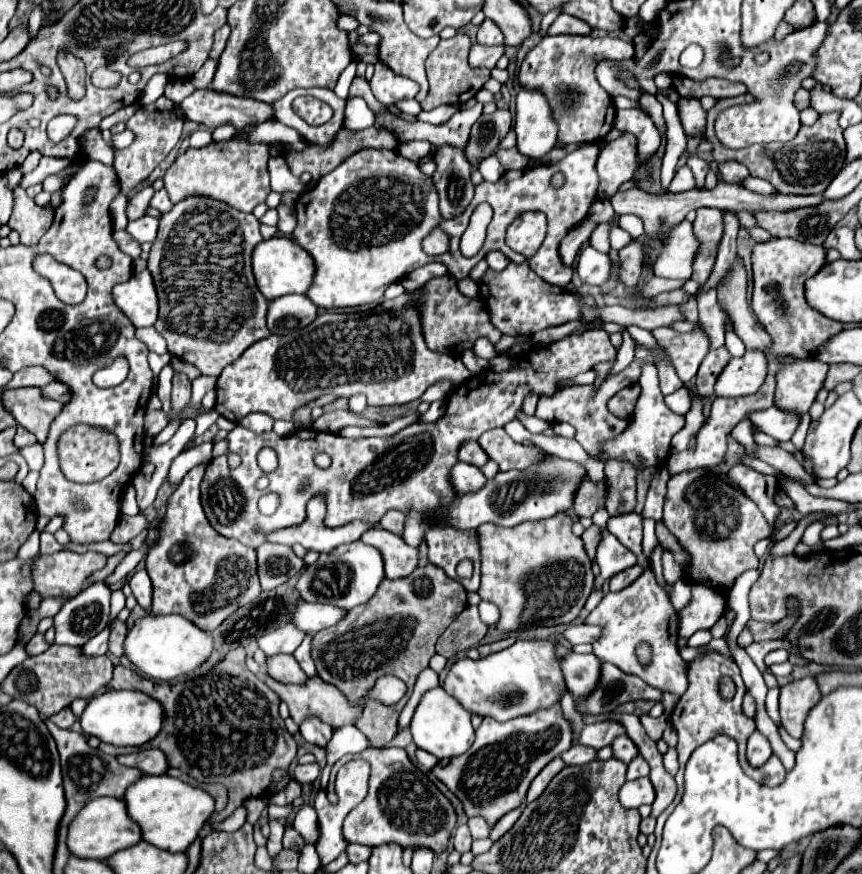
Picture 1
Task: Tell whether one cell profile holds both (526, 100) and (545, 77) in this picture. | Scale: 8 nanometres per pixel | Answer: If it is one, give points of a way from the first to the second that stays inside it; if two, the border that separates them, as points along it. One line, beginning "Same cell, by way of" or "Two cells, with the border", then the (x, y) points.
Two cells, with the border (522, 90), (540, 91), (546, 97), (549, 107), (552, 111), (553, 119), (557, 122), (557, 144)

